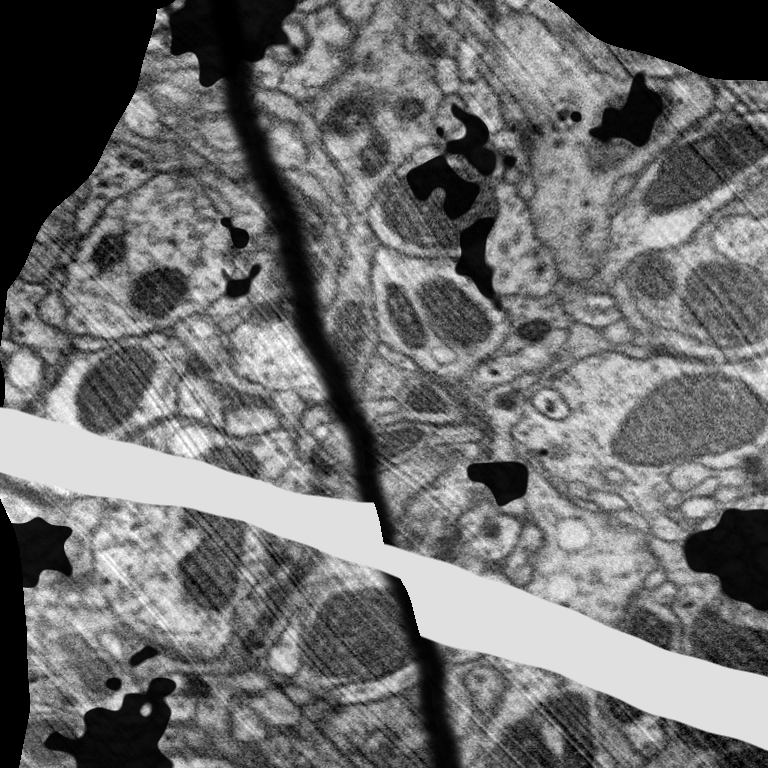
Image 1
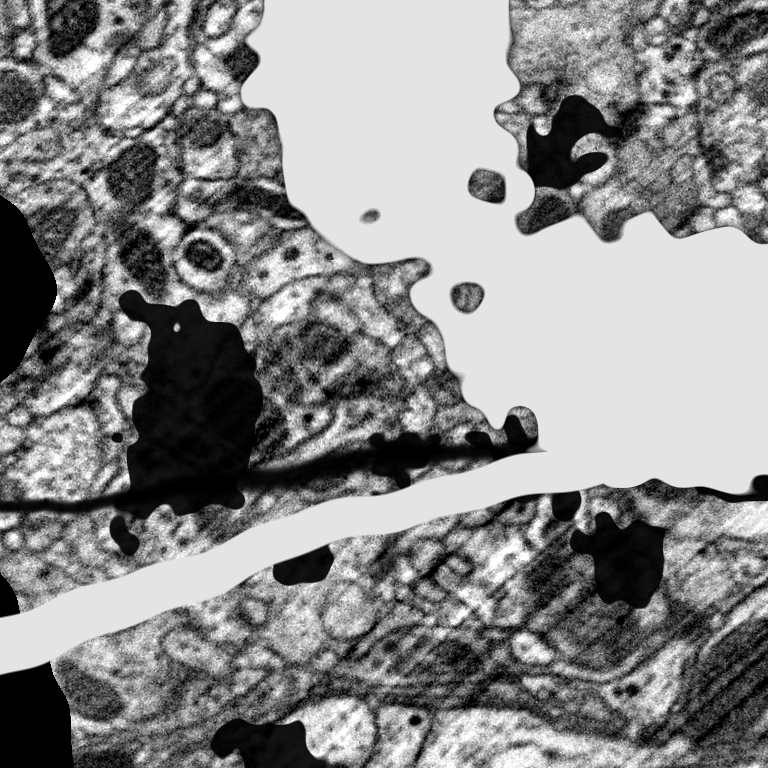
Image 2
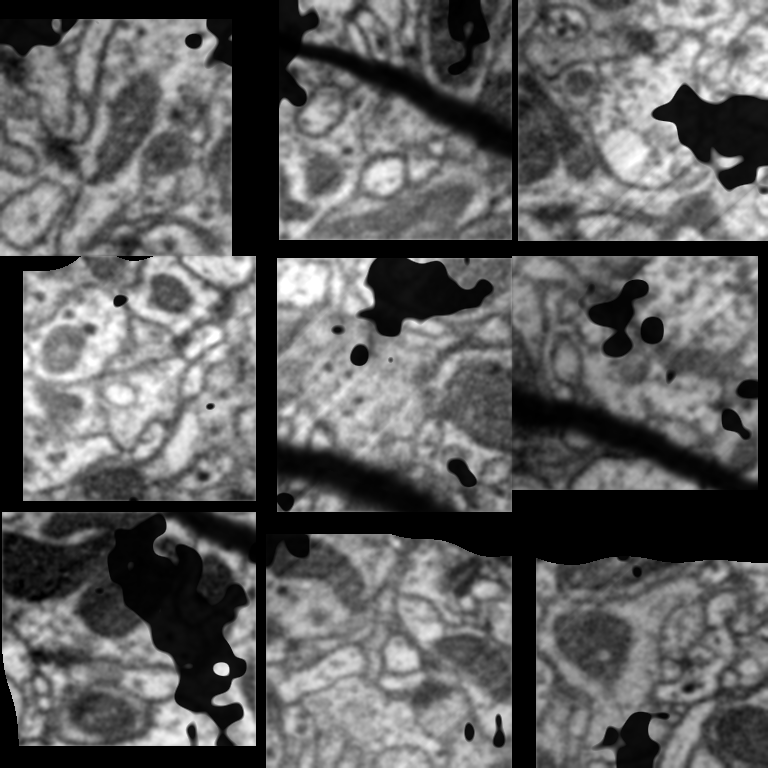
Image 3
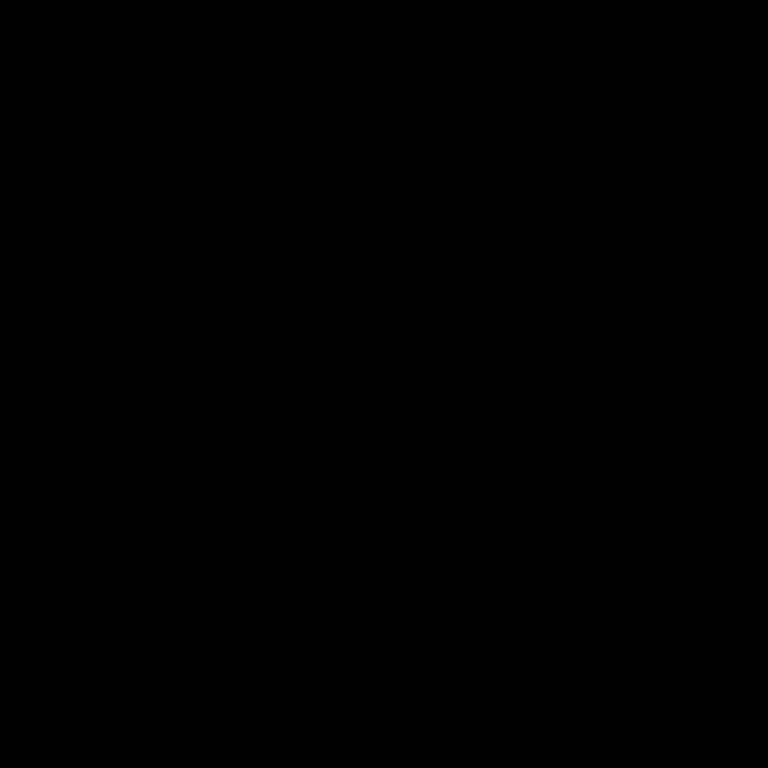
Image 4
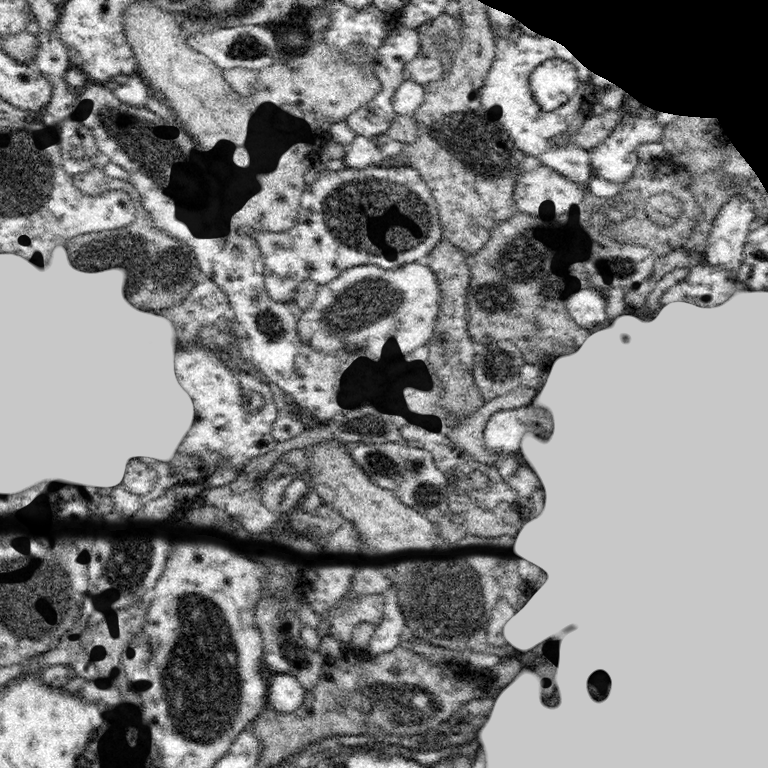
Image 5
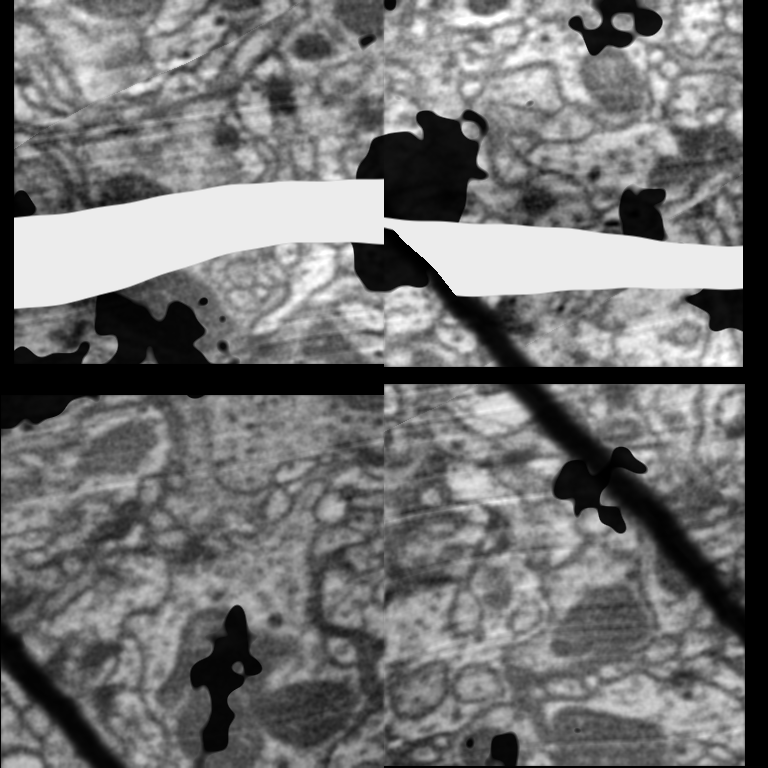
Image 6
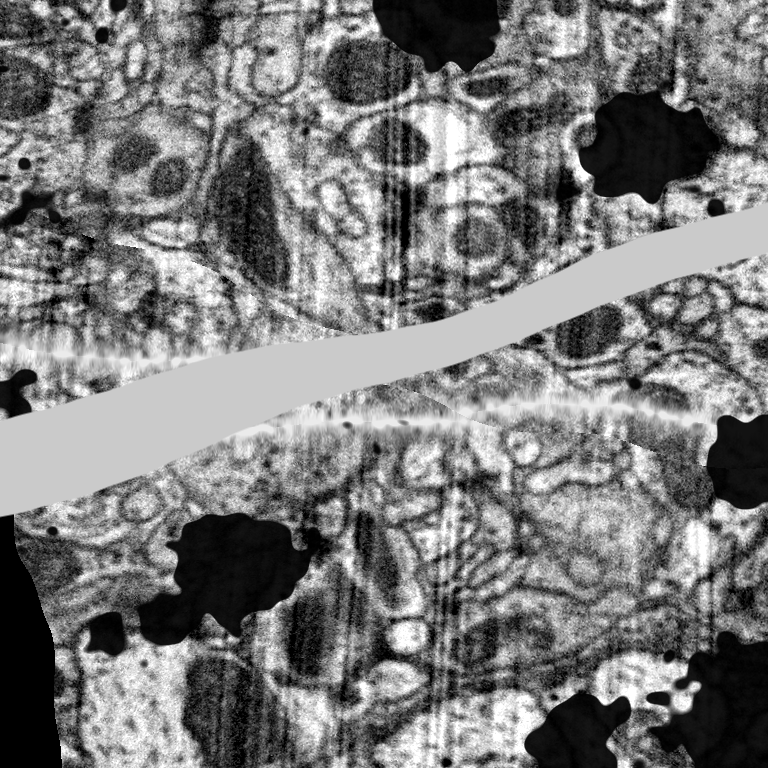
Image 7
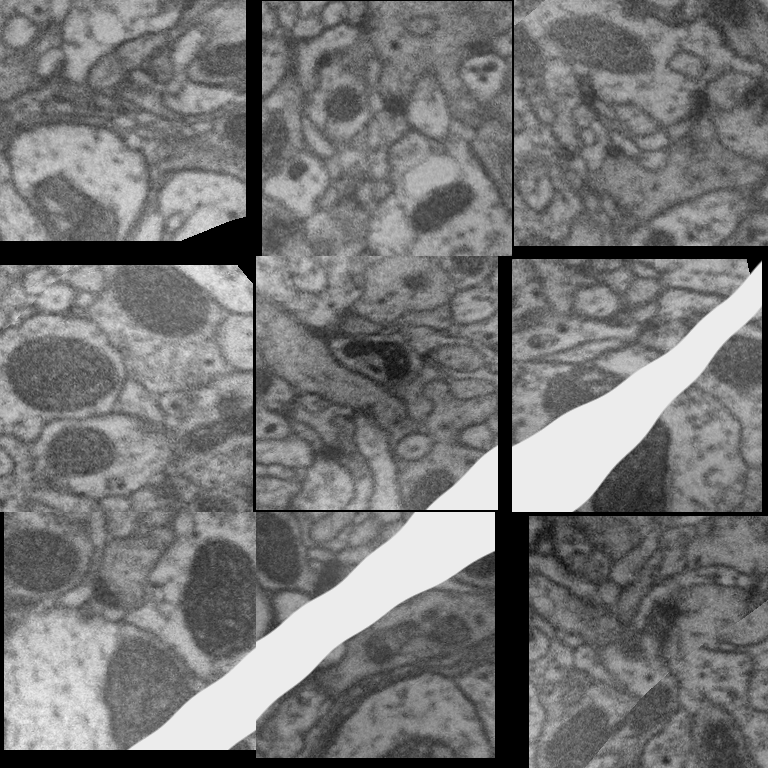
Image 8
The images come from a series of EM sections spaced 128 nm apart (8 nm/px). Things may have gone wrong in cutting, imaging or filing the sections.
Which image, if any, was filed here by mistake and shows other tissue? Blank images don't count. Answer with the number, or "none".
none

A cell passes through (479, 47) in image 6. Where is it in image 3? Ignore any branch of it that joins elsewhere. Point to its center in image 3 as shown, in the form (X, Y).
(150, 343)

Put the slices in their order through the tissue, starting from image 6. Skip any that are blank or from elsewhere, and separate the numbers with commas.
6, 3, 1, 5, 8, 7, 2

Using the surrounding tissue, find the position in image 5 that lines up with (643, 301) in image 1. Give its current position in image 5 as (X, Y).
(181, 283)

